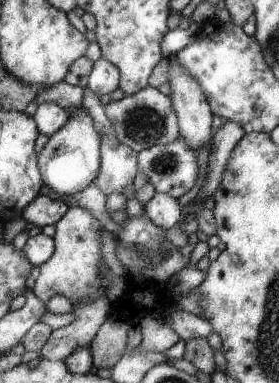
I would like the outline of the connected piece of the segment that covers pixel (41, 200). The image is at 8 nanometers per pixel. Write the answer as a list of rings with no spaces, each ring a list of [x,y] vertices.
[[[37,194],[25,205],[20,217],[26,223],[31,223],[31,225],[42,228],[45,225],[54,225],[54,223],[57,223],[57,220],[61,219],[67,208],[67,205],[63,202],[63,198]]]

